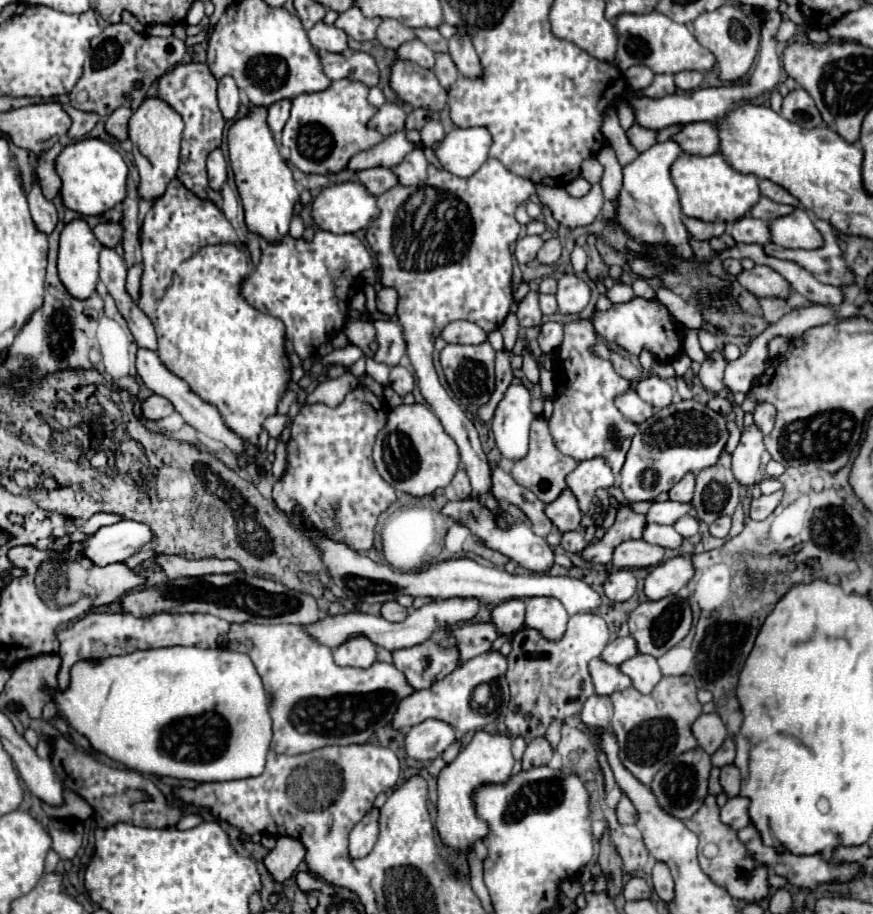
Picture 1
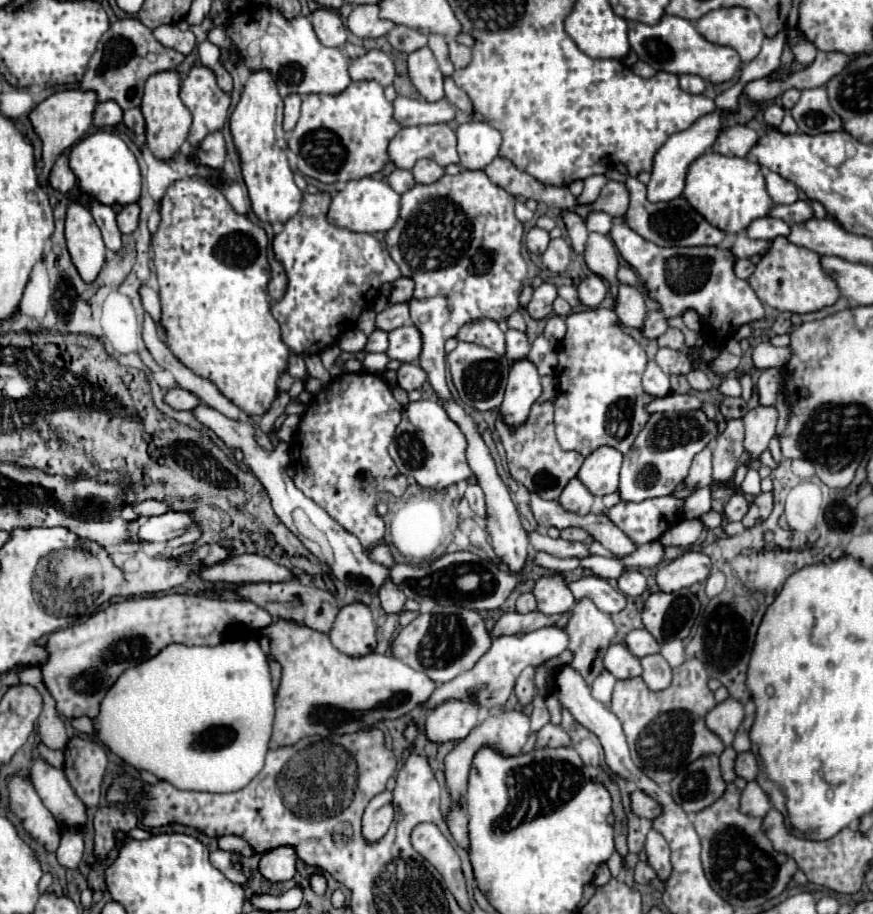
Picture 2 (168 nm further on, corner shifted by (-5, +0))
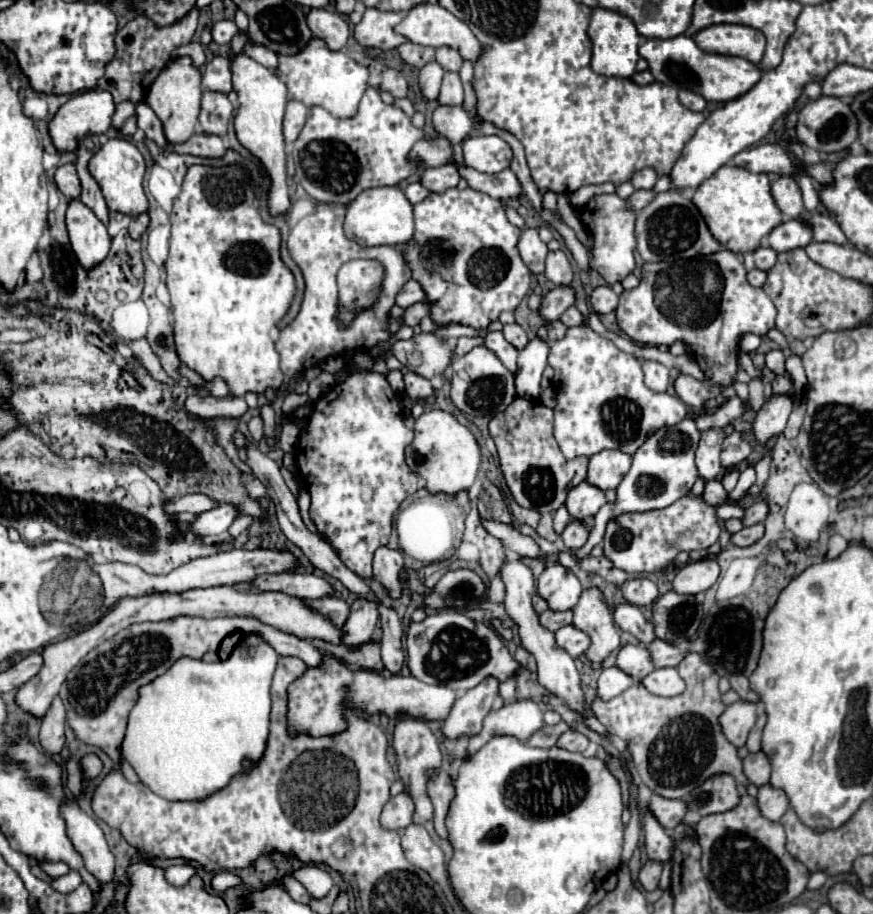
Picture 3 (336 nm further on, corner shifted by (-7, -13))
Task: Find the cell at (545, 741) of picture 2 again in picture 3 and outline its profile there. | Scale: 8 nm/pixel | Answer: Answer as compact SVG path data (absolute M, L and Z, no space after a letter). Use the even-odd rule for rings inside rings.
M567 730L567 732L559 738L559 746L561 746L561 748L567 748L567 750L571 750L571 752L585 752L585 748L589 746L589 740L587 740L583 734L575 732L575 730Z

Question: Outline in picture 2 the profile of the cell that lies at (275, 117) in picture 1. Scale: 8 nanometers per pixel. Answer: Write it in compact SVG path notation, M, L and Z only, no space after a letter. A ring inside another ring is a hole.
M289 95L285 97L285 121L283 129L291 131L299 119L299 107L301 107L301 97L299 95Z

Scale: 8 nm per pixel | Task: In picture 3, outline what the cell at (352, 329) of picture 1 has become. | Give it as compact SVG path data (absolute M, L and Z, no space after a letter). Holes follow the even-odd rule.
M417 302L413 306L409 306L405 310L405 316L403 316L403 324L407 326L417 326L421 322L423 316L427 316L431 310L431 302Z

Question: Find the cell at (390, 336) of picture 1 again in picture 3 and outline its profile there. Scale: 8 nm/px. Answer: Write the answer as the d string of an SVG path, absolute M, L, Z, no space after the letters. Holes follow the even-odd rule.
M421 332L409 340L395 342L393 356L411 372L423 378L445 374L455 360L449 342L433 332Z

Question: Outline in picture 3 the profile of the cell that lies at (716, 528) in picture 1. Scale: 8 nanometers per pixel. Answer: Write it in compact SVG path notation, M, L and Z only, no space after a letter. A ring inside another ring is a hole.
M763 498L763 500L755 502L751 508L747 508L747 510L745 510L743 522L745 522L745 526L751 526L751 524L759 524L759 522L765 522L767 514L769 514L769 506L767 506L767 500Z

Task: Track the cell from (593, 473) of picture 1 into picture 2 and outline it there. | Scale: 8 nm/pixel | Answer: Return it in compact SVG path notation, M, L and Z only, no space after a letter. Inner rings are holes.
M599 447L589 457L585 457L583 467L577 473L577 479L595 495L605 497L617 491L619 469L623 455L613 447Z

